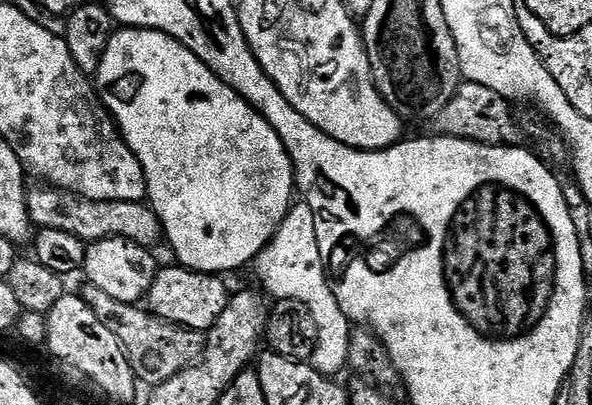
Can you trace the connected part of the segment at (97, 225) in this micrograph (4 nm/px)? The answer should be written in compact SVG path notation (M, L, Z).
M33 186L27 191L27 209L34 228L60 229L63 233L71 233L71 237L79 237L86 245L104 239L126 239L153 249L157 242L162 242L161 222L148 202L95 201L58 187Z

